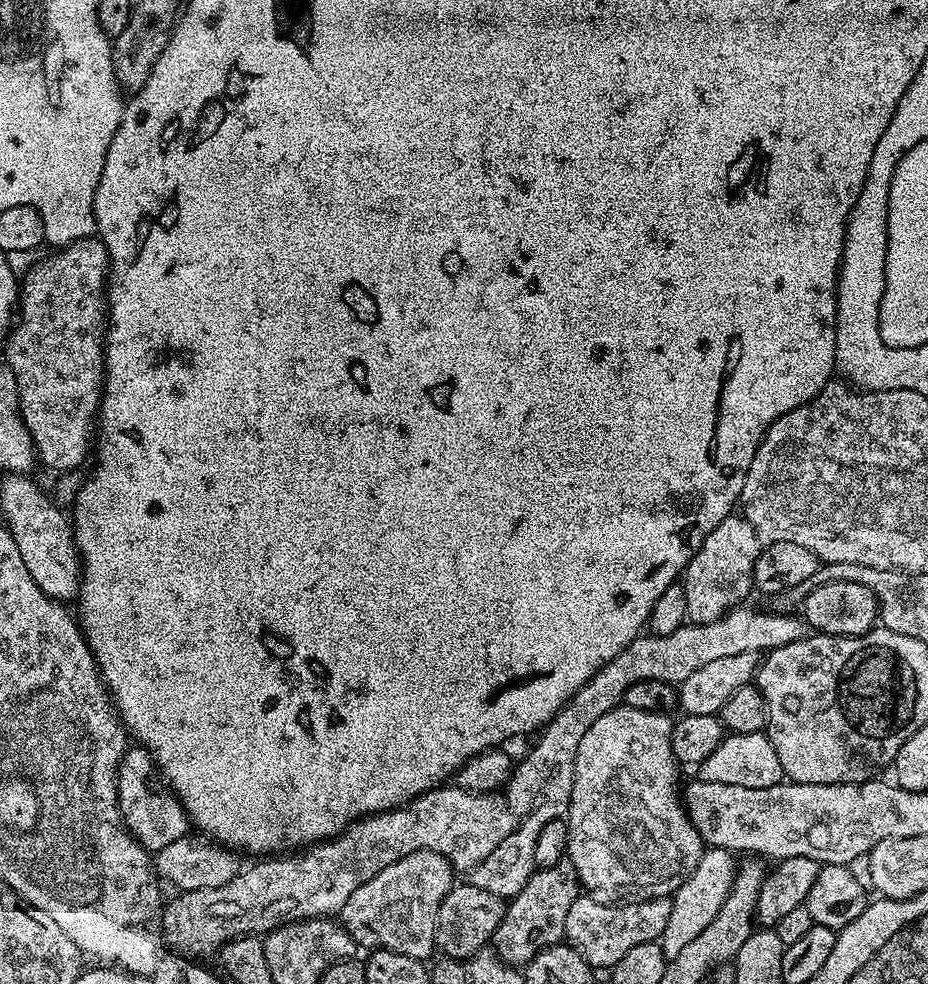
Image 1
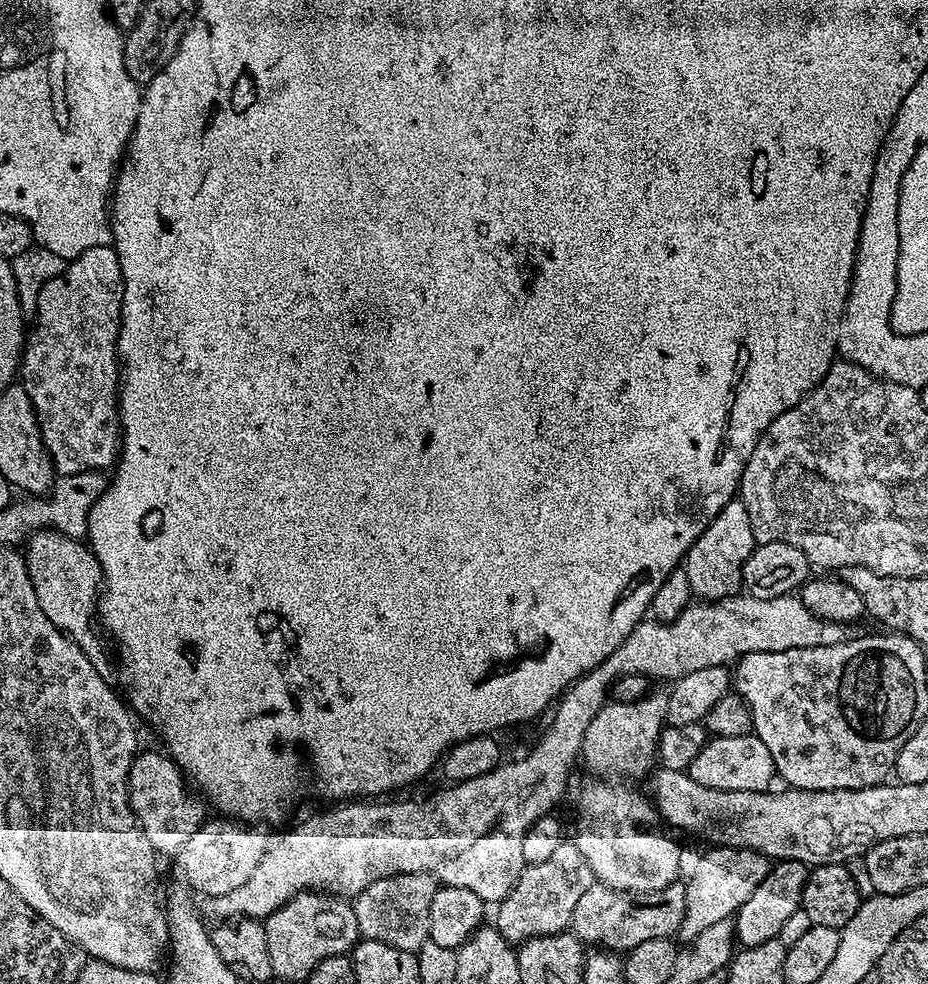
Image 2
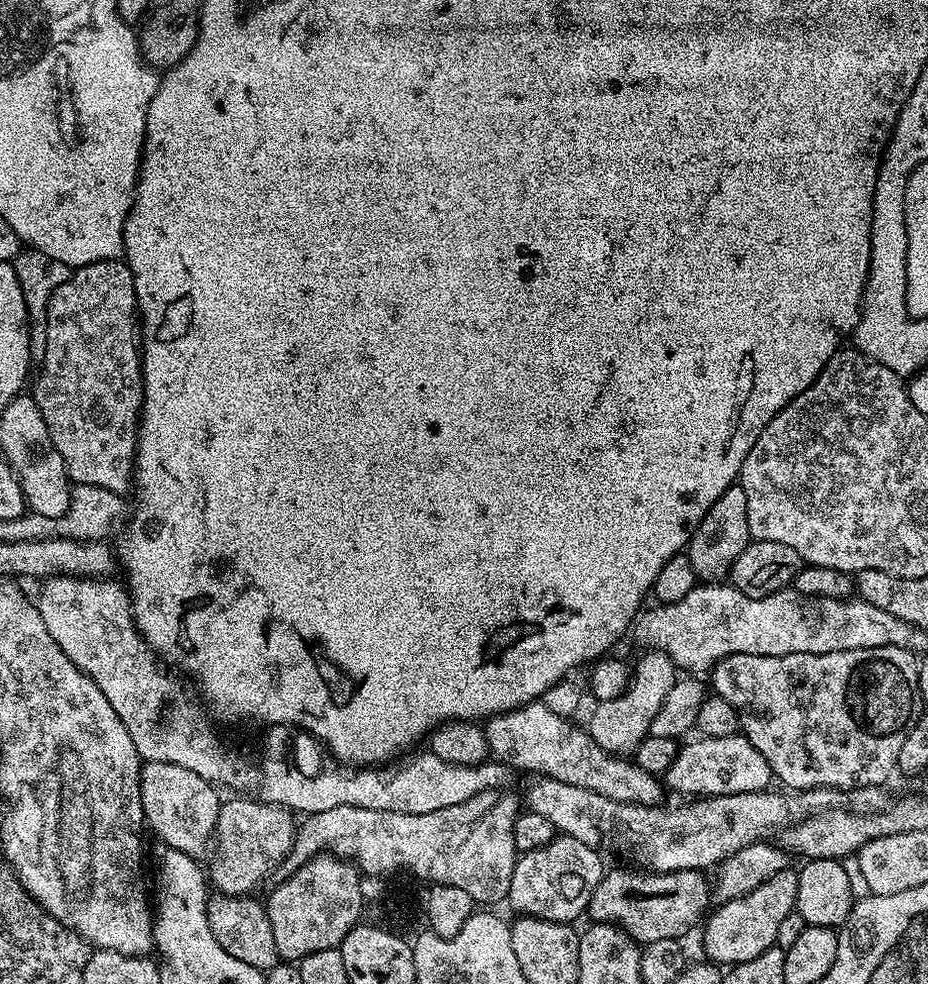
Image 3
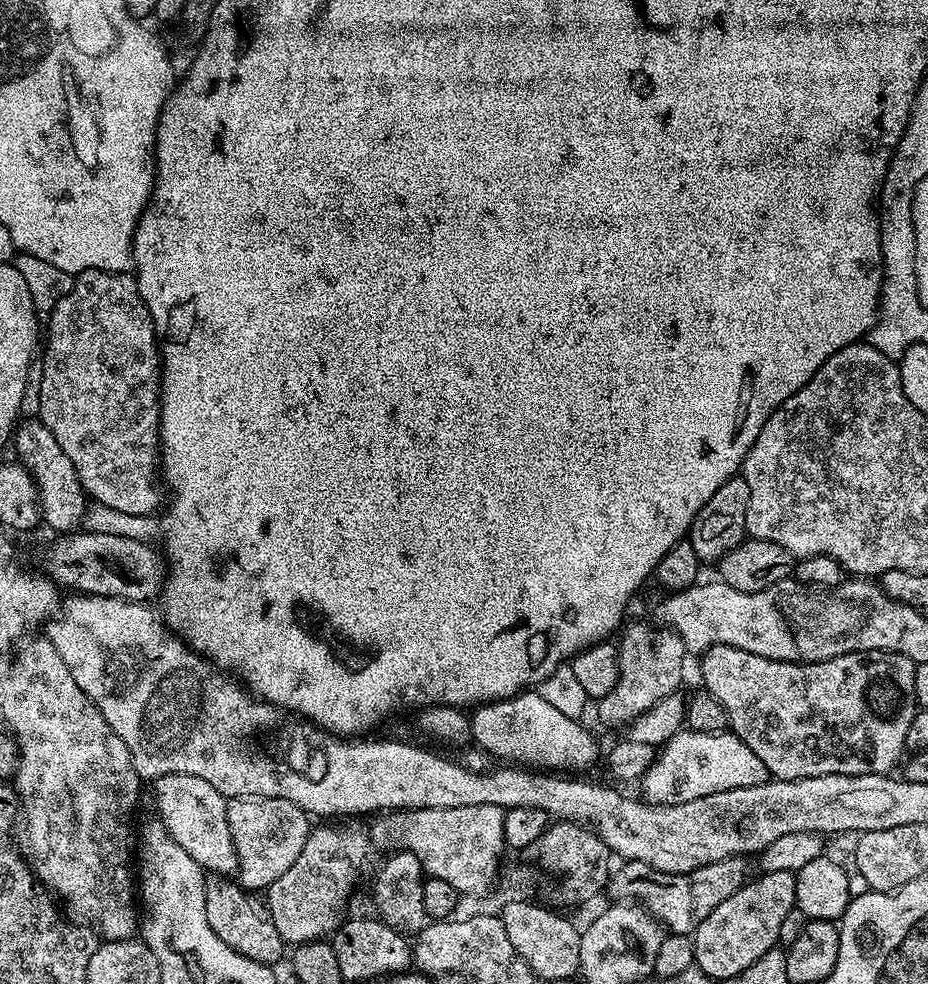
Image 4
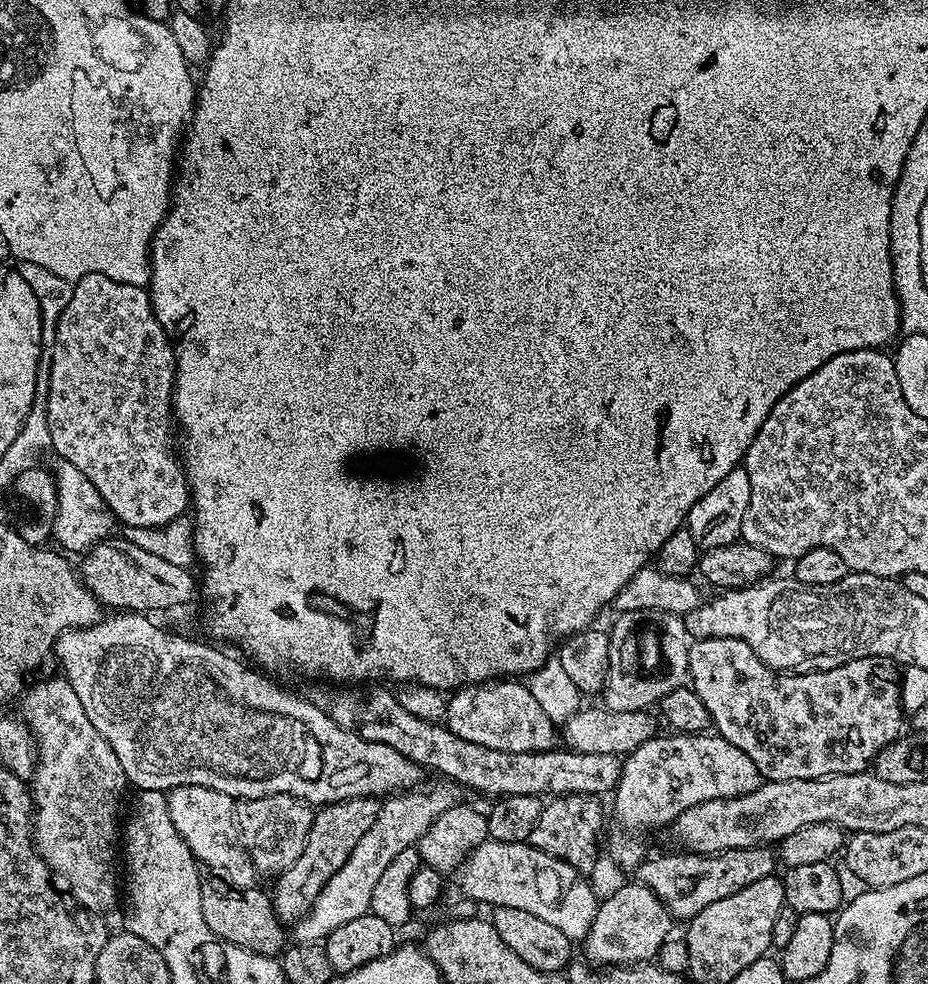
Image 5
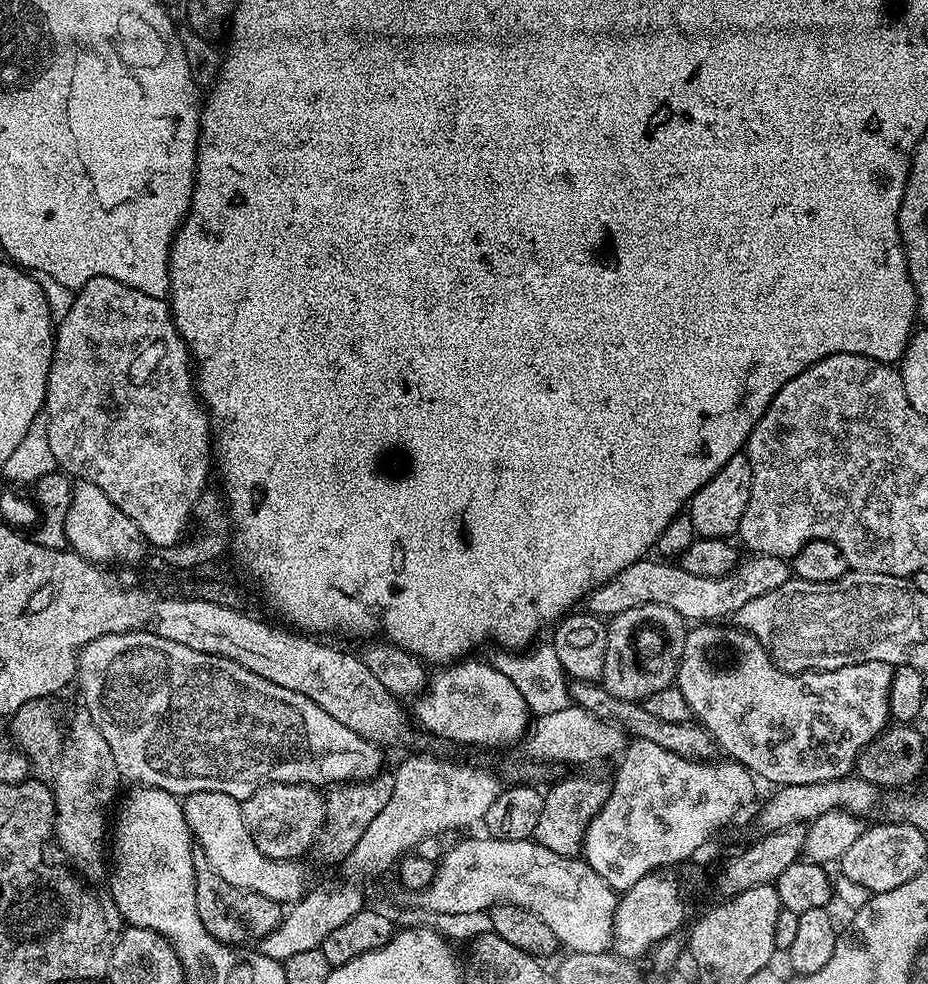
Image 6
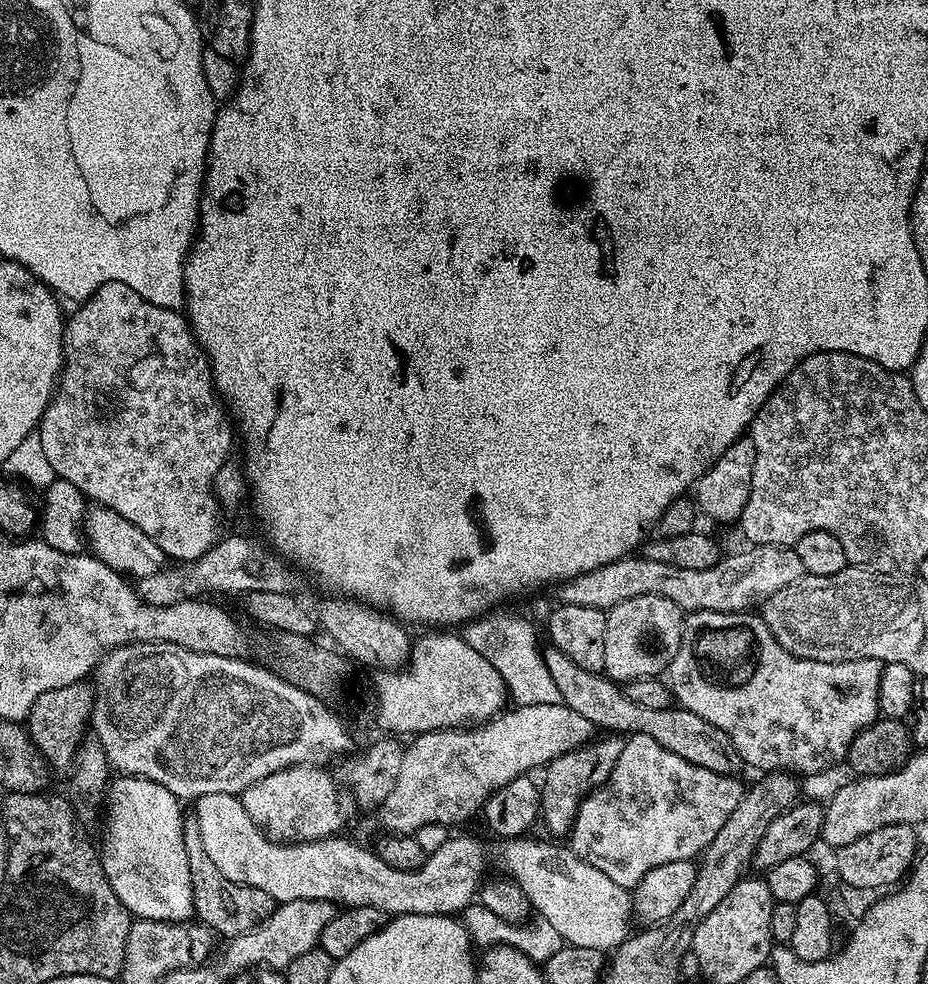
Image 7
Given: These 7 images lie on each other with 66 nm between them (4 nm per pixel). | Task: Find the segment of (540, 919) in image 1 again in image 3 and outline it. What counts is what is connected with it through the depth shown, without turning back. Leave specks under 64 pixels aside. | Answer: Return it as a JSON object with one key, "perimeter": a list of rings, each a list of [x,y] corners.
{"perimeter":[[[560,834],[546,847],[523,853],[508,882],[507,906],[520,916],[537,916],[559,924],[575,921],[575,916],[583,917],[598,882],[606,875],[606,867],[596,852],[593,845]]]}

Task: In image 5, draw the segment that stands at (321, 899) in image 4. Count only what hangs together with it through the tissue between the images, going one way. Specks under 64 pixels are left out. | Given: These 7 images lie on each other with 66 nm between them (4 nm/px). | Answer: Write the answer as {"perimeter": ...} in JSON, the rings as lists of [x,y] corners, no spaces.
{"perimeter":[[[359,796],[323,805],[313,815],[312,829],[306,838],[306,846],[302,846],[302,854],[298,854],[298,862],[275,877],[276,889],[270,892],[281,924],[295,925],[297,920],[312,911],[312,904],[324,889],[324,884],[342,867],[346,858],[350,858],[354,846],[358,846],[358,838],[370,830],[380,806],[381,801],[377,797]]]}

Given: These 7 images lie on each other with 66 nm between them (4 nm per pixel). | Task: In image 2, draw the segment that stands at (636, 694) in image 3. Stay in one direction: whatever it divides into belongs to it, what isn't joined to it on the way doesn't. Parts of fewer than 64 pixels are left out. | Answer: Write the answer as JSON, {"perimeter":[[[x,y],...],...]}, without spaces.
{"perimeter":[[[649,694],[643,700],[625,704],[605,704],[598,714],[594,714],[594,722],[590,722],[586,730],[582,764],[590,771],[609,776],[612,780],[640,780],[644,775],[645,779],[657,763],[656,746],[660,742],[660,733],[666,727],[667,715],[668,697],[664,694]]]}

